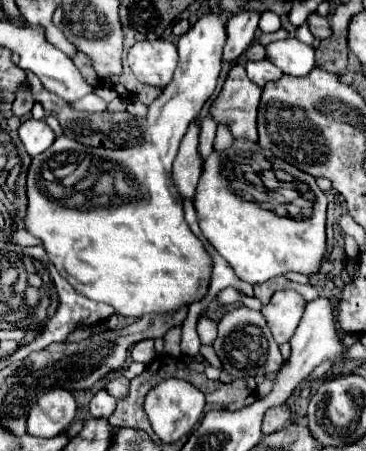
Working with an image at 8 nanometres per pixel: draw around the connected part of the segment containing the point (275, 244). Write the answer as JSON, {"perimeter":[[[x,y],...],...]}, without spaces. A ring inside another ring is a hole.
{"perimeter":[[[235,139],[231,147],[227,147],[225,151],[213,149],[211,155],[205,159],[203,173],[193,197],[199,227],[203,237],[231,265],[231,269],[241,281],[257,285],[289,271],[313,275],[319,269],[319,263],[325,253],[327,197],[317,187],[311,175],[299,171],[297,167],[291,167],[291,175],[299,181],[293,181],[289,173],[281,173],[281,161],[273,159],[267,149],[261,149],[259,143],[253,143],[249,139]],[[281,189],[299,191],[301,199],[305,199],[307,203],[305,209],[301,207],[301,217],[309,219],[297,221],[273,213],[277,211],[277,207],[285,205],[281,201]],[[313,193],[317,197],[317,209],[313,209]]]}

